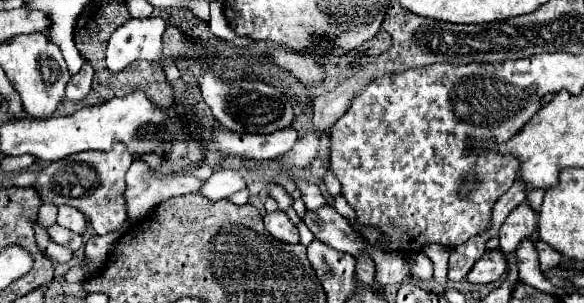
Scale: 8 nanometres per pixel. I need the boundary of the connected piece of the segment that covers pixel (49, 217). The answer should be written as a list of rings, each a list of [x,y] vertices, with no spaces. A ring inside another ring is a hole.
[[[42,201],[40,209],[38,209],[38,222],[42,225],[54,225],[56,223],[56,211],[58,211],[56,205]]]

